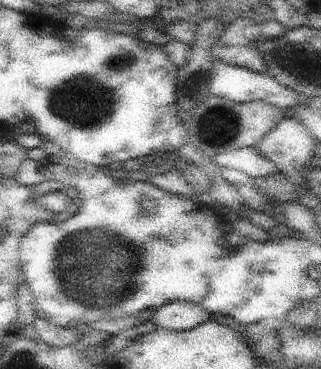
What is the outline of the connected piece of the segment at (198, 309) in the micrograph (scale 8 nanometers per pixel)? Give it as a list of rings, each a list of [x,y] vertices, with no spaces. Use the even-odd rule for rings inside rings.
[[[175,300],[158,308],[151,320],[158,327],[186,331],[201,326],[209,320],[209,316],[210,312],[207,312],[201,304],[193,304],[187,300]]]

